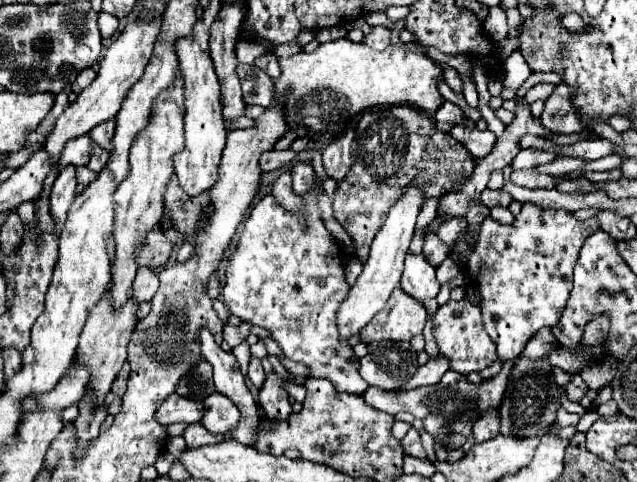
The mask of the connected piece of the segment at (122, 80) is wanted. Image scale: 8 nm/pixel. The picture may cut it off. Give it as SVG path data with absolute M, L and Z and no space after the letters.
M162 17L152 19L152 21L140 21L140 19L136 19L136 21L128 23L128 25L124 27L124 31L122 31L118 37L114 37L112 43L110 43L110 47L106 49L106 55L104 55L104 59L102 59L102 63L100 63L98 77L94 79L94 83L92 83L90 87L86 87L86 89L78 95L78 99L76 99L74 103L70 103L70 105L66 107L66 111L58 117L58 121L56 121L56 125L54 125L54 131L48 135L46 145L44 145L46 153L50 155L50 157L48 157L48 159L50 159L50 171L48 171L48 175L46 175L46 179L44 179L42 191L38 193L38 197L36 197L36 201L34 201L34 213L36 213L38 231L42 231L42 233L46 233L46 231L52 233L52 231L54 231L54 221L52 221L52 217L50 217L50 201L48 201L48 199L50 199L50 189L52 189L52 185L54 185L58 173L60 173L58 161L60 161L60 155L62 155L64 145L66 145L70 139L74 139L74 137L78 137L78 135L84 135L84 133L90 133L96 125L100 125L100 123L104 123L104 121L108 121L108 119L114 119L114 117L118 115L118 111L120 111L120 107L122 107L122 101L126 99L130 87L132 87L132 85L142 77L142 73L144 73L144 67L146 67L146 63L148 63L148 59L150 59L150 55L152 55L152 47L154 47L154 43L156 43L158 31L160 31L160 25L162 25L160 21L162 21Z

